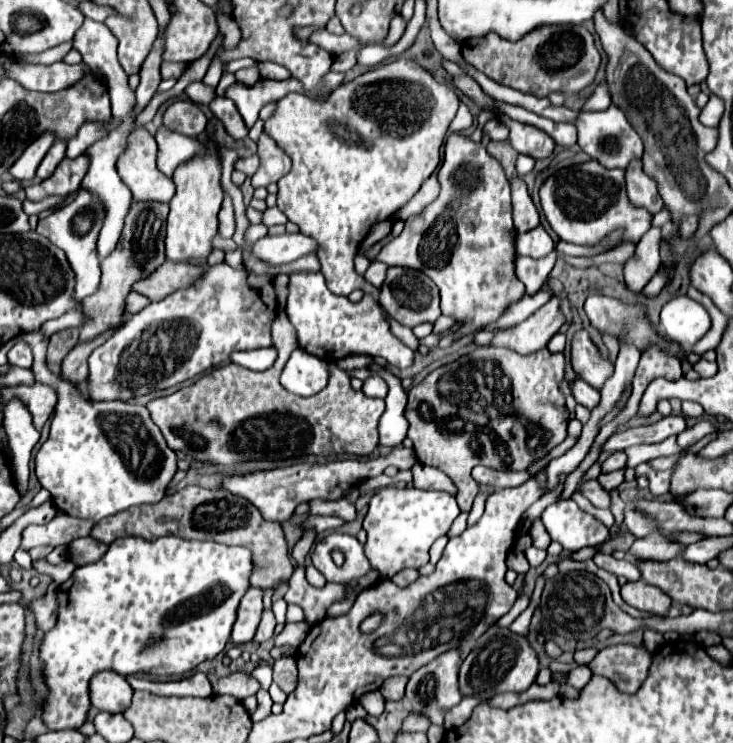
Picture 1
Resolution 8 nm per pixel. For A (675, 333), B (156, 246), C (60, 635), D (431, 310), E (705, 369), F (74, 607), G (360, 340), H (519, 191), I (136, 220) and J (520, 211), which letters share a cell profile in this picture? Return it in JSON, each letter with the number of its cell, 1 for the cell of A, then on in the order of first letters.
{"A":1,"B":2,"C":3,"D":4,"E":5,"F":3,"G":6,"H":7,"I":2,"J":7}

